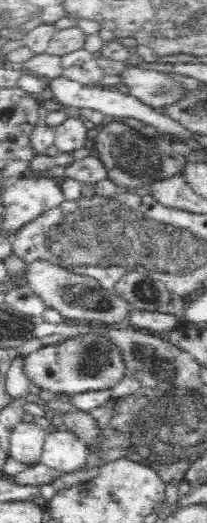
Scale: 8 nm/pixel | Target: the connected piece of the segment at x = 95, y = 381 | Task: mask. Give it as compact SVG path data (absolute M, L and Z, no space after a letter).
M100 330L93 334L75 334L66 337L57 345L42 346L40 350L23 357L24 372L33 385L41 391L52 392L63 397L97 390L111 390L127 373L121 349Z

